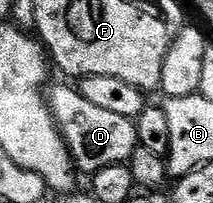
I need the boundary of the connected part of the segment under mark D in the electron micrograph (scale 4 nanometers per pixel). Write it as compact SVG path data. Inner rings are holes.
M58 84L48 92L50 113L58 124L58 131L66 140L66 149L74 159L75 169L79 173L93 174L104 170L104 166L125 164L139 148L137 123L124 114L115 114L88 102L78 92L77 87Z

